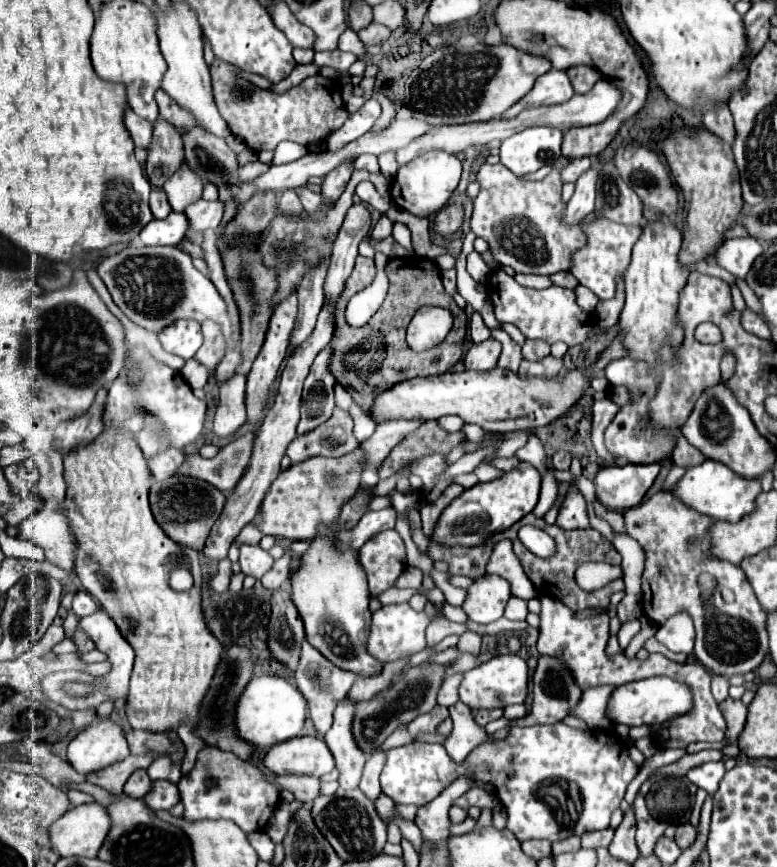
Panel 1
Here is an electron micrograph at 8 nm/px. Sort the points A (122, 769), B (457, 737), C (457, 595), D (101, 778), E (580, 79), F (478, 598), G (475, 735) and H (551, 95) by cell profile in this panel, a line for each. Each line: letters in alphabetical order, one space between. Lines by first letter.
A D
B G
C
E
F
H

